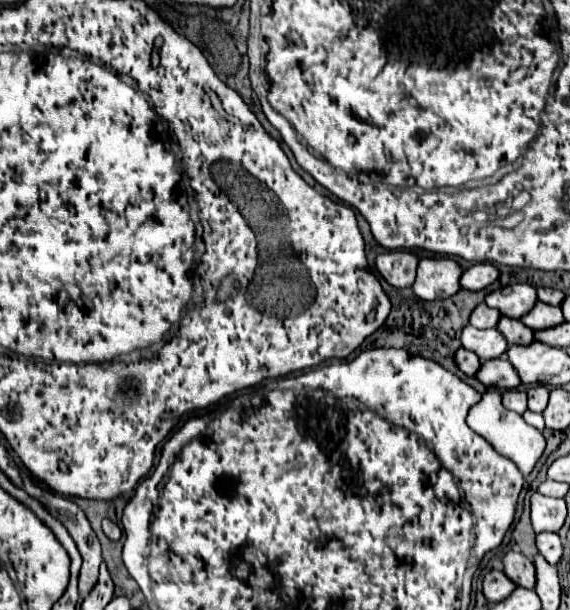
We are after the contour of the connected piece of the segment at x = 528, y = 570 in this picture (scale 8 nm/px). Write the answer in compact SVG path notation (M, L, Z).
M508 552L504 556L504 574L514 580L516 586L522 588L534 588L536 586L536 572L534 562L518 552Z

